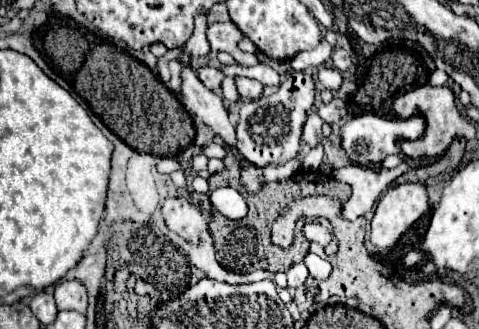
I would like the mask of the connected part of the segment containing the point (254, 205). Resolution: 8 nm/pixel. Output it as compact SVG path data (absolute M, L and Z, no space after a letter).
M229 156L223 160L225 162L225 168L223 172L219 174L213 174L209 178L209 186L217 186L219 182L225 180L225 184L229 186L235 186L243 198L247 200L247 216L241 218L241 220L229 220L221 214L213 214L213 220L211 220L211 234L215 238L215 250L217 250L217 262L231 270L231 272L239 272L239 274L247 274L247 272L253 272L253 270L269 270L269 272L285 272L289 270L291 264L297 264L303 262L304 257L307 255L310 247L309 241L304 237L302 233L302 227L305 222L297 221L293 244L287 248L277 248L273 242L271 242L271 224L273 220L279 216L279 212L283 212L283 206L287 206L287 202L291 202L293 196L317 196L317 194L327 194L327 196L333 196L337 198L341 204L345 204L351 196L351 186L349 184L343 184L343 182L337 182L337 180L283 180L283 182L265 182L261 186L259 192L247 192L241 184L241 162L235 158L235 156Z

